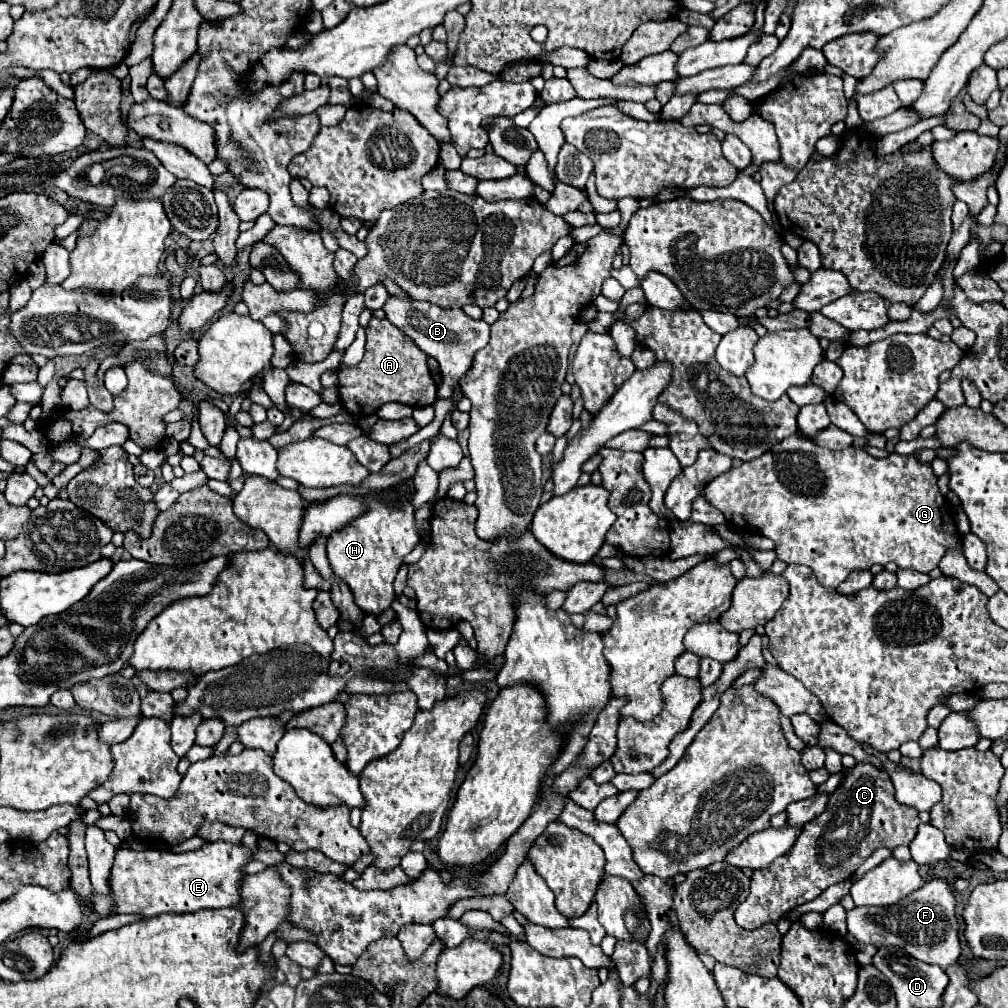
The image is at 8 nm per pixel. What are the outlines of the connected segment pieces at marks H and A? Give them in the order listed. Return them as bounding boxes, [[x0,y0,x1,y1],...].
[[327,494,421,614],[339,318,437,418]]

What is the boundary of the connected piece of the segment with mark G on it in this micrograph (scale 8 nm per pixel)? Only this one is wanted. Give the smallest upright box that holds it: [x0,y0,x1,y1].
[703,434,961,588]

